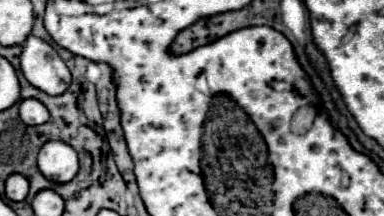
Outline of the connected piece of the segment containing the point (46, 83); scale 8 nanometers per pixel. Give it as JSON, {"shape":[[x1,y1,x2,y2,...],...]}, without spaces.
{"shape":[[29,34,23,42,21,72,39,90,47,94,63,94,71,84,71,72,59,54,41,38]]}

